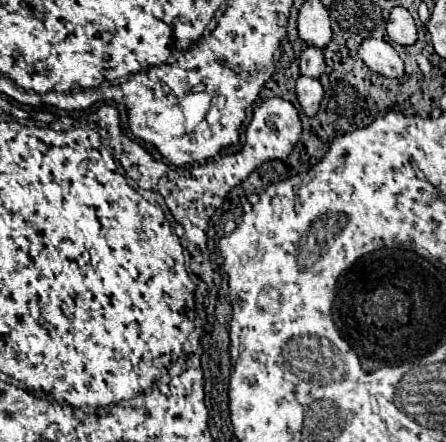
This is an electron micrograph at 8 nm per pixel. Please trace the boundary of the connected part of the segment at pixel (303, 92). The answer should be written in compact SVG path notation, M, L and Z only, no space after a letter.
M300 76L296 80L296 96L298 96L298 102L300 102L304 114L314 116L320 108L320 100L324 98L324 90L318 80Z

